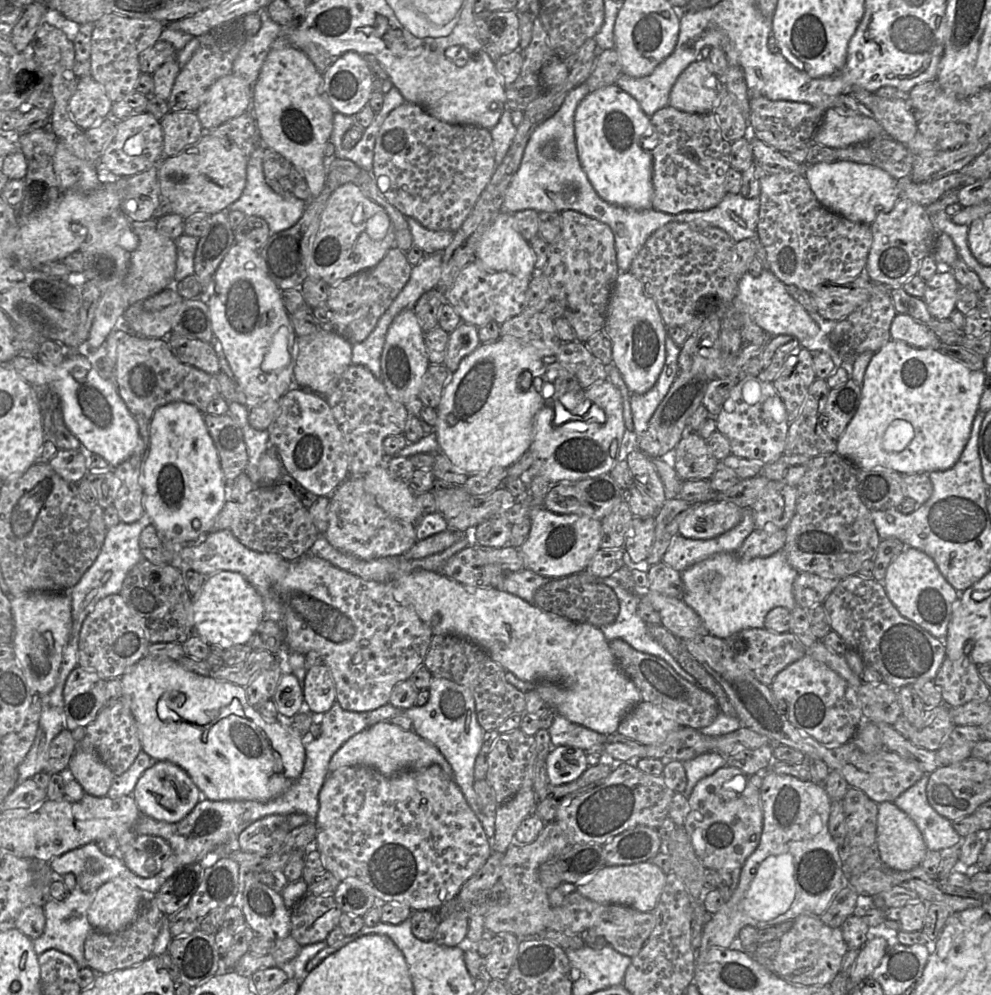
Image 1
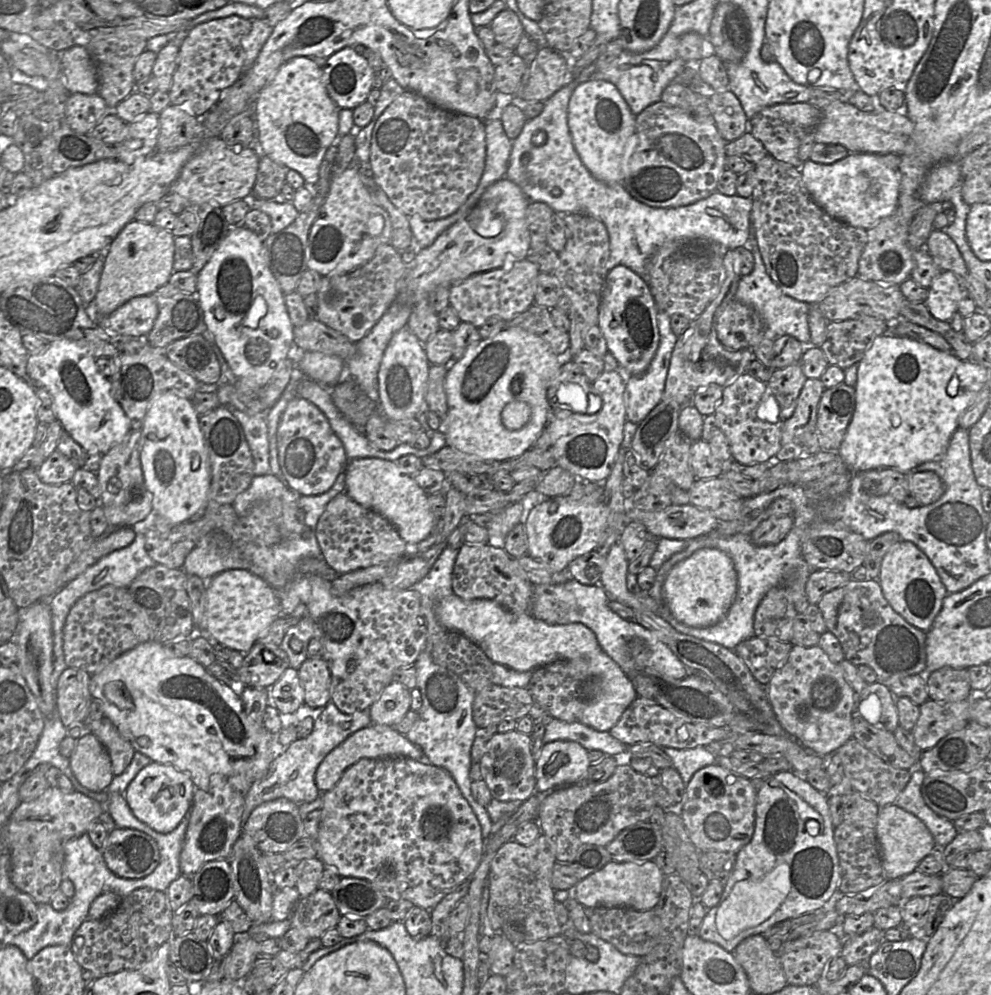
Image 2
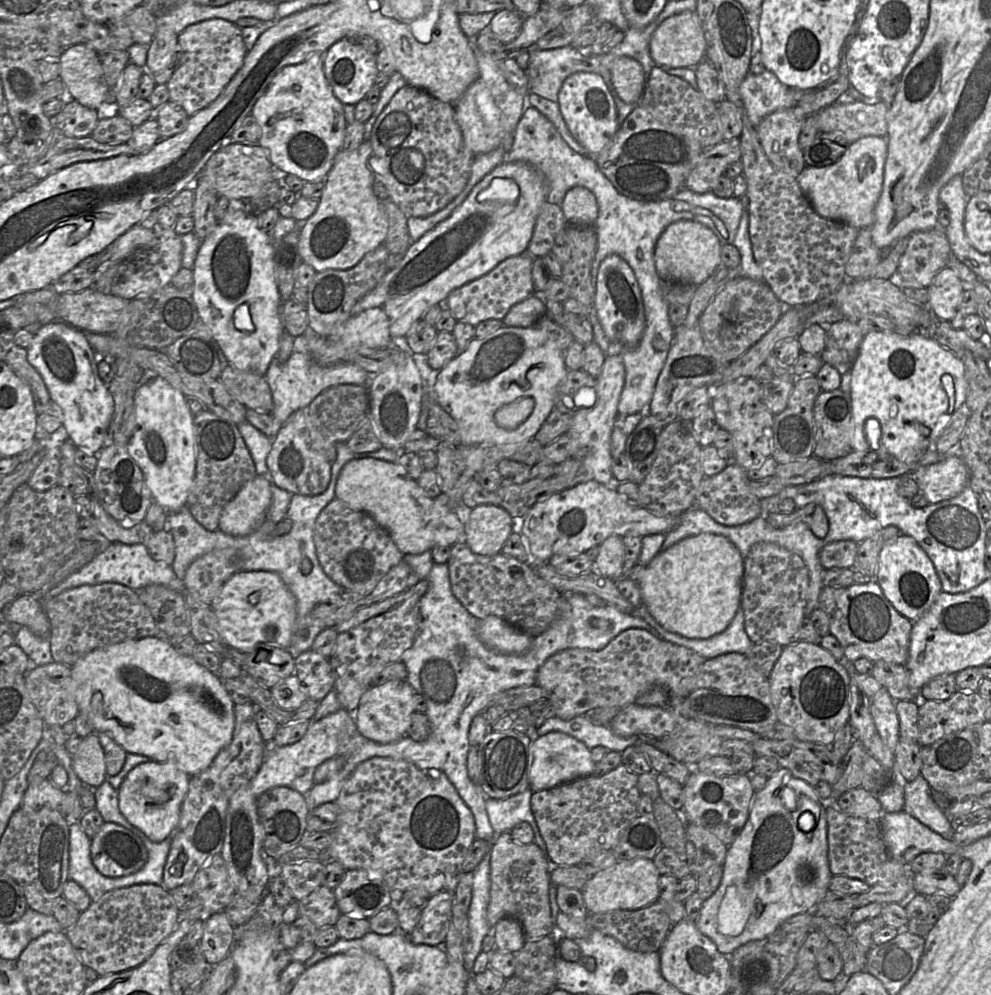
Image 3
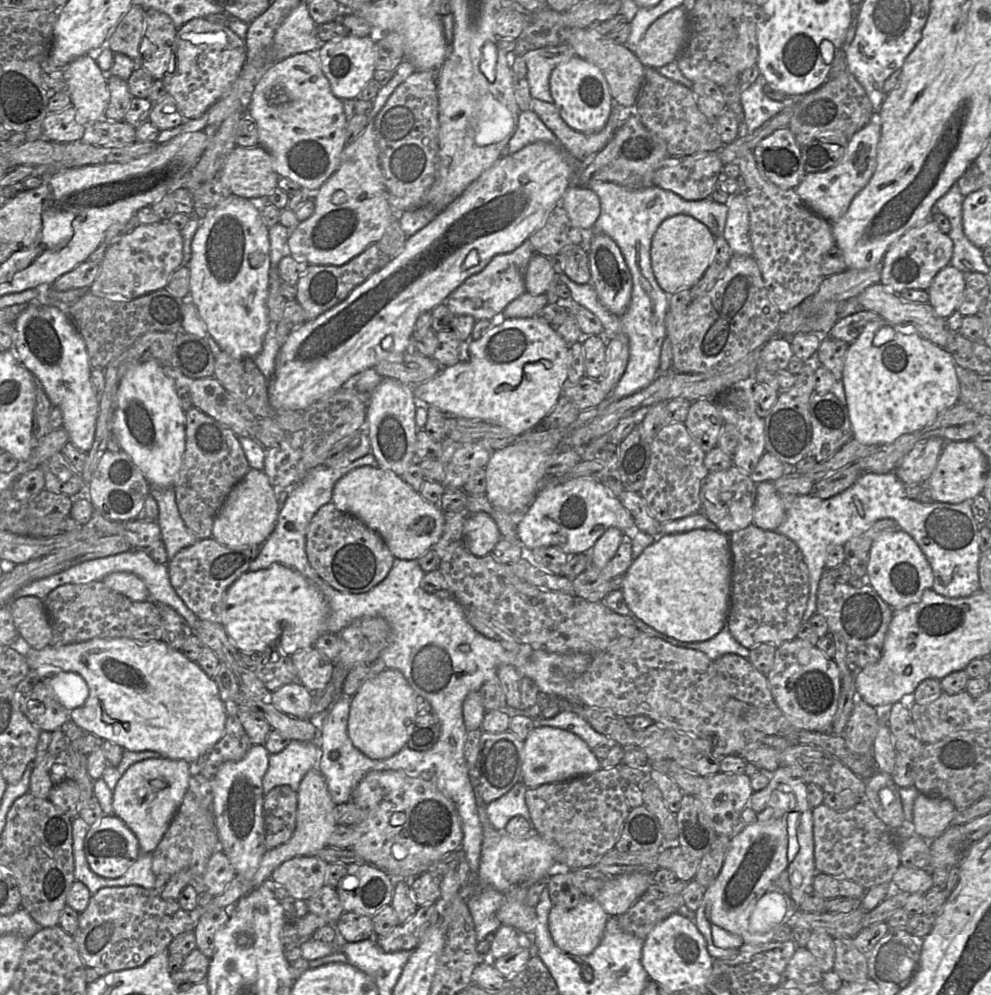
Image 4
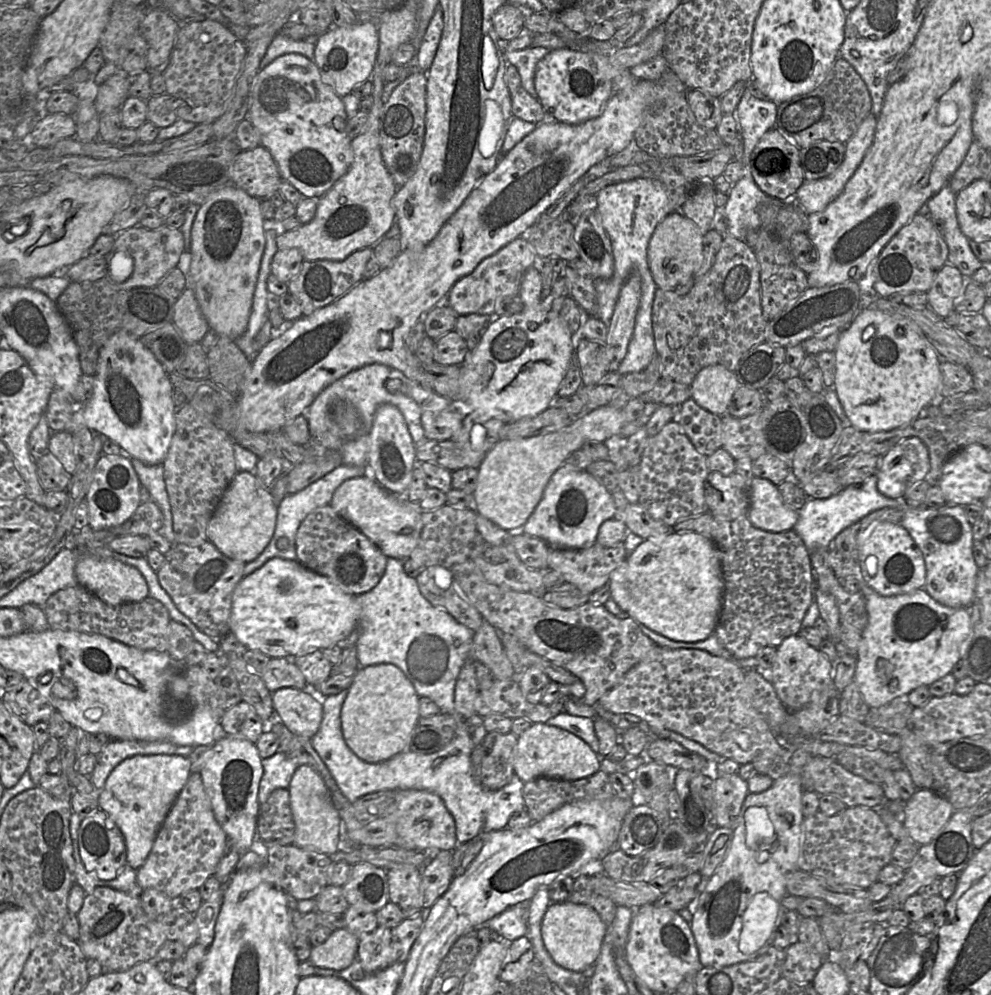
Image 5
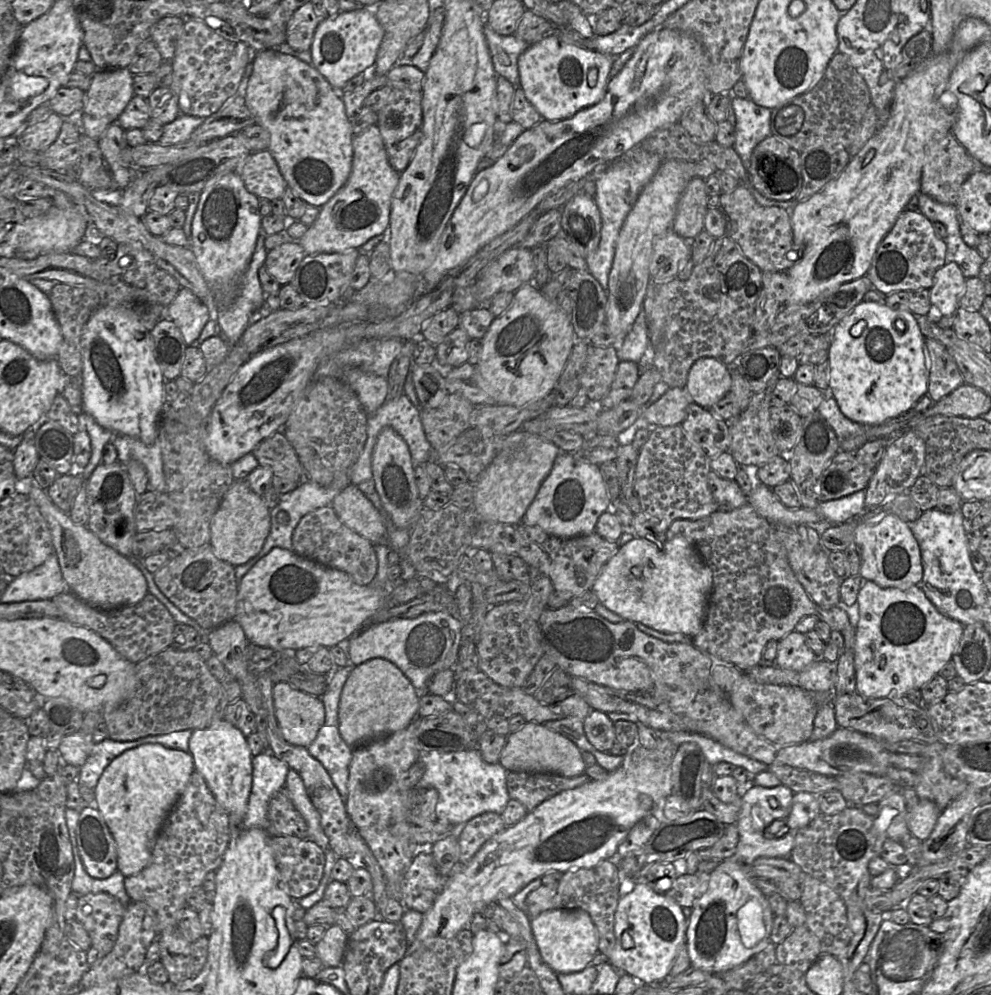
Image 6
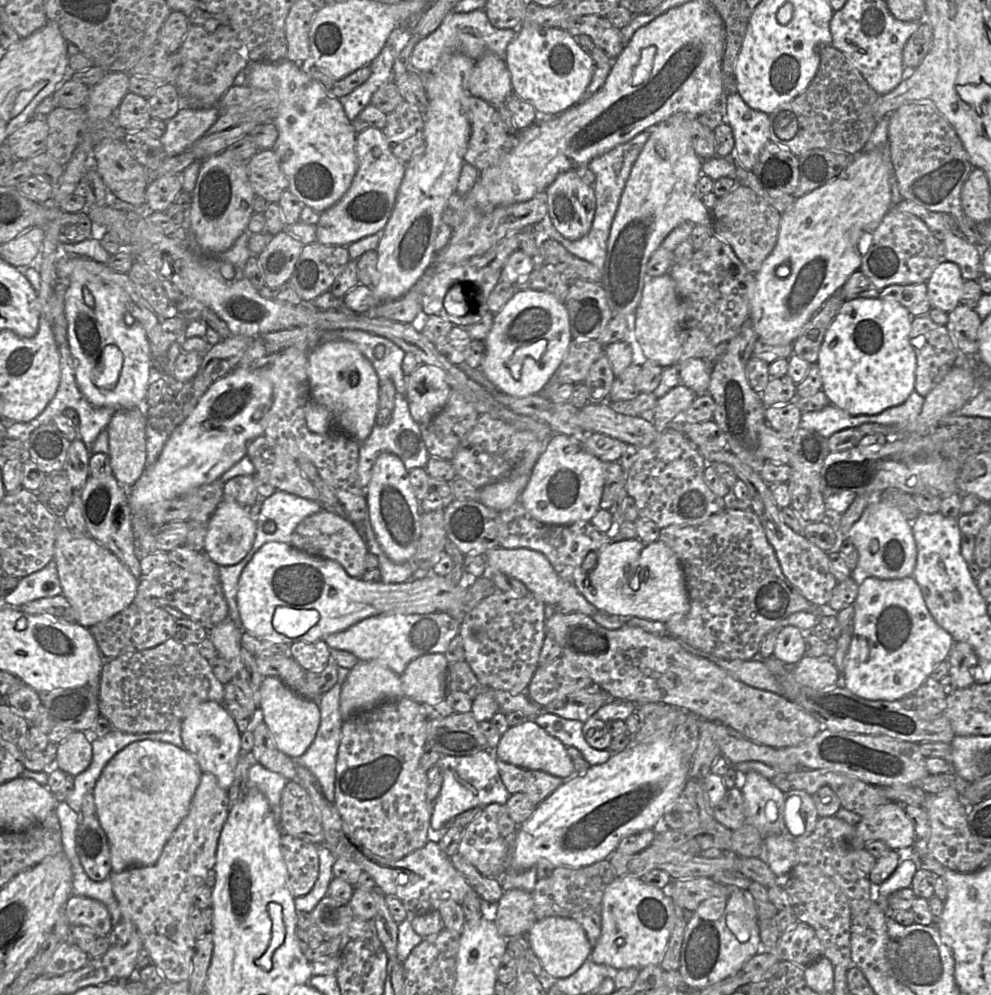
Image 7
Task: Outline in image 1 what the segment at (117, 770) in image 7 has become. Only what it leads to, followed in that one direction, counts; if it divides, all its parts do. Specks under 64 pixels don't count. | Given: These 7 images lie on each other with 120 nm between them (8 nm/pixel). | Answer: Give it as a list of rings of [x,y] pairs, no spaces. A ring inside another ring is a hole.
[[[156,761],[139,778],[132,793],[142,815],[175,823],[185,818],[200,800],[200,790],[185,770],[170,761]]]

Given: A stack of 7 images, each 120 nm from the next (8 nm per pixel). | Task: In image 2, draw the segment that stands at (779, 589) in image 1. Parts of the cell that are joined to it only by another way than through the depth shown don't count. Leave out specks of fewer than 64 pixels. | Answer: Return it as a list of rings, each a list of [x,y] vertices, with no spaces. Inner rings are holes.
[[[789,484],[781,486],[767,493],[767,495],[772,494],[774,494],[774,497],[781,494],[783,498],[789,499],[793,505],[793,528],[779,543],[758,546],[752,542],[750,535],[739,533],[725,536],[714,530],[706,535],[692,539],[686,549],[672,555],[672,557],[659,568],[655,582],[649,589],[648,594],[659,603],[658,615],[667,620],[675,630],[699,639],[720,644],[733,650],[740,642],[755,635],[753,626],[754,614],[766,593],[774,587],[783,585],[789,588],[792,603],[797,613],[804,613],[806,611],[810,603],[807,598],[805,586],[808,577],[815,568],[812,568],[803,558],[802,542],[807,528],[817,515],[817,509],[807,496],[806,485]],[[701,548],[719,549],[731,557],[737,572],[737,593],[728,612],[719,622],[708,627],[691,627],[677,621],[664,605],[663,585],[668,573],[677,563],[690,557],[696,550]],[[788,579],[791,579],[791,582],[788,582]]]

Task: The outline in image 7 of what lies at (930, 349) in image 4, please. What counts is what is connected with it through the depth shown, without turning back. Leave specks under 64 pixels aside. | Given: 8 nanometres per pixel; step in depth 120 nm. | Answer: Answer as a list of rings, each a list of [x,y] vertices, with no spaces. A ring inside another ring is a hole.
[[[857,297],[844,301],[829,325],[820,347],[817,365],[821,390],[830,403],[850,415],[875,415],[904,403],[914,391],[916,354],[910,343],[913,316],[900,303],[881,298]]]

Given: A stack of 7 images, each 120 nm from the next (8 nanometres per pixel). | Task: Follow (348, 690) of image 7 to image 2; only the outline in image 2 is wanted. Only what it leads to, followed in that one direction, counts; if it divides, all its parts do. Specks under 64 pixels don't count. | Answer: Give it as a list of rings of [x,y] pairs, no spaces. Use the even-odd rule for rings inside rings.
[[[392,681],[380,697],[370,706],[371,725],[393,727],[411,710],[411,690]]]

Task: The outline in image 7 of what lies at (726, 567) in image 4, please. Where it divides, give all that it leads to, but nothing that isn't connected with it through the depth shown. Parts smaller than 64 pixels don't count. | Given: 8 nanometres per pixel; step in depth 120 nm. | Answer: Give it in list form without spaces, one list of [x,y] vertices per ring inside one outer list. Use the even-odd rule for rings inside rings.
[[[636,538],[609,543],[599,551],[593,569],[575,569],[572,584],[599,611],[611,615],[665,623],[672,615],[686,614],[690,608],[681,564],[674,552],[659,540],[645,543]]]

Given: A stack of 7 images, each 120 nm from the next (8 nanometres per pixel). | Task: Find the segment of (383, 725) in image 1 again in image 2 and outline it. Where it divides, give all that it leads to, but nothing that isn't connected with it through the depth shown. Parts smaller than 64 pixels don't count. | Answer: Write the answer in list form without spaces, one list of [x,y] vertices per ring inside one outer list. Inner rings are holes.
[[[370,725],[350,735],[344,742],[327,754],[315,773],[315,783],[321,793],[330,791],[350,766],[363,758],[378,759],[387,757],[406,757],[425,760],[420,747],[410,742],[395,728],[383,725]]]

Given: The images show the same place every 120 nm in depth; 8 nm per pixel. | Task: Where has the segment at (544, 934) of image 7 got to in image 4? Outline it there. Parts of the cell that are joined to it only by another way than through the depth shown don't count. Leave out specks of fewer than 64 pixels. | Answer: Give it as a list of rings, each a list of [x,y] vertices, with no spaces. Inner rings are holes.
[[[583,898],[571,909],[553,905],[548,916],[548,928],[562,952],[584,957],[600,943],[608,917],[595,899]]]

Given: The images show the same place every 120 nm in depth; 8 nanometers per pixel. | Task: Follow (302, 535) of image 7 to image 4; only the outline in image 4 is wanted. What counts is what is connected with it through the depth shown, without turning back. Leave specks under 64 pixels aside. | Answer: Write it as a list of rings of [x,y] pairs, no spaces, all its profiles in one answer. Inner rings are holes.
[[[331,502],[323,505],[306,531],[305,551],[319,577],[337,591],[361,594],[379,584],[389,573],[395,557],[383,539],[356,517],[339,511]]]

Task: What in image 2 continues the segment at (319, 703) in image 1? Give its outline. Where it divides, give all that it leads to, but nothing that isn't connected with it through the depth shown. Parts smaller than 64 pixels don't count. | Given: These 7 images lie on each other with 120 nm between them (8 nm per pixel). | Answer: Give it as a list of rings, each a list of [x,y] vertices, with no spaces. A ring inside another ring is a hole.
[[[308,657],[297,672],[304,688],[304,703],[324,708],[331,701],[331,673],[326,661]]]

